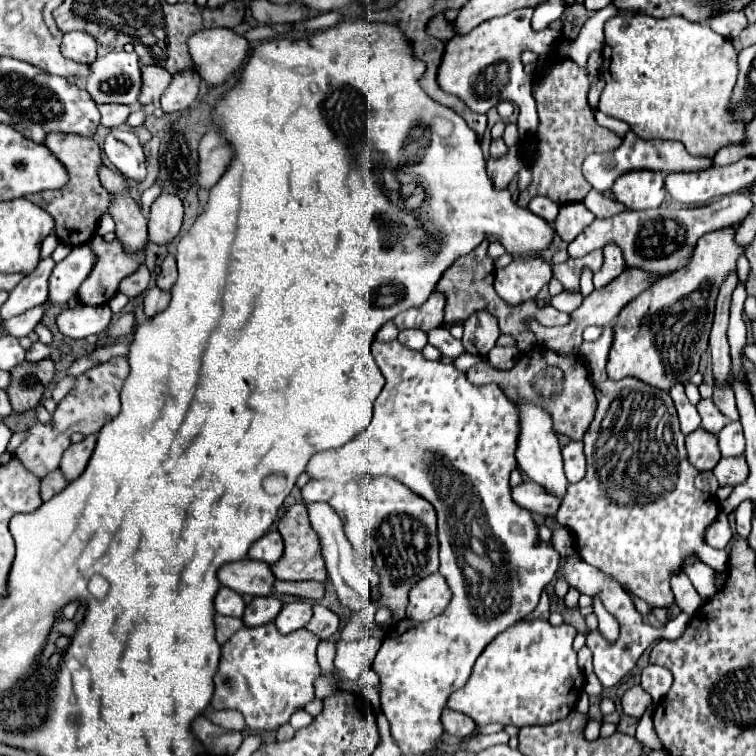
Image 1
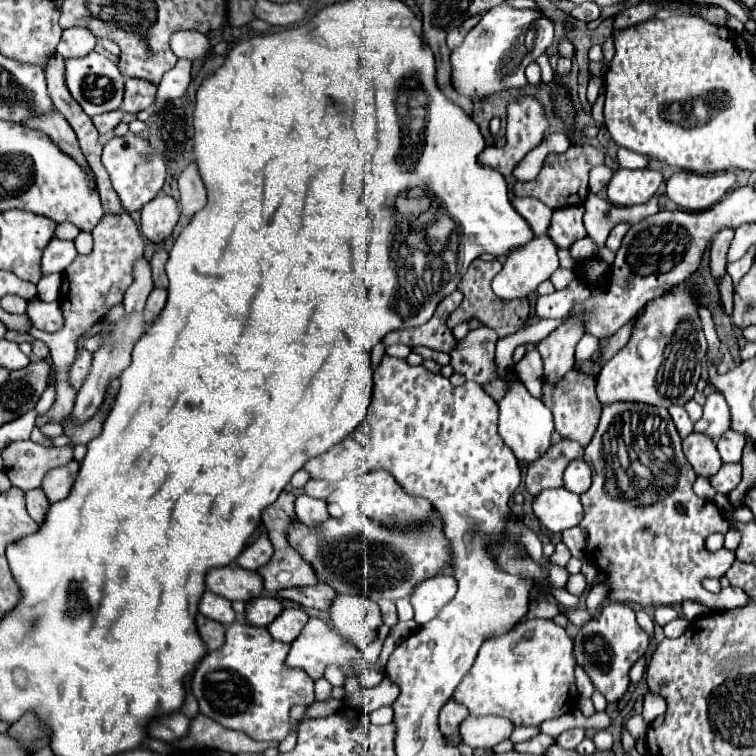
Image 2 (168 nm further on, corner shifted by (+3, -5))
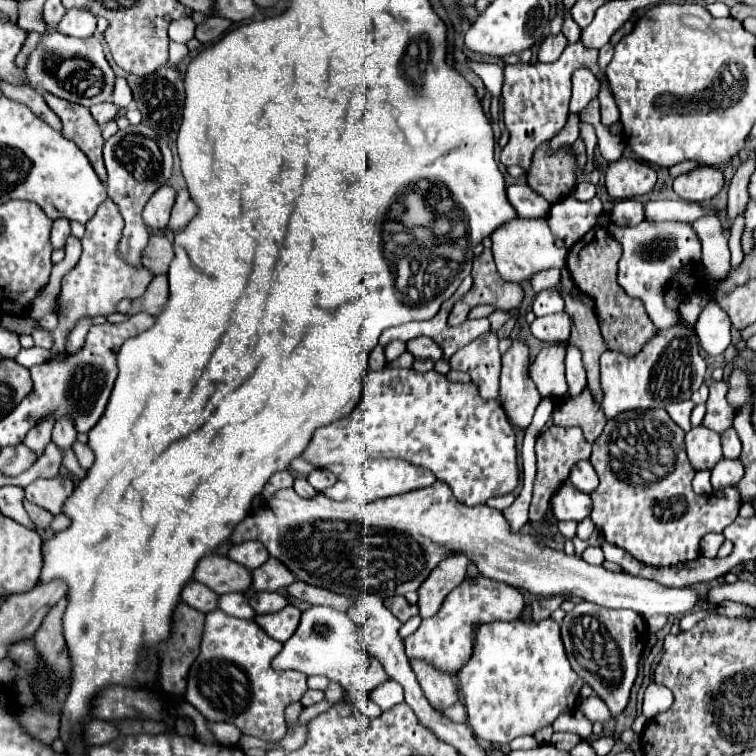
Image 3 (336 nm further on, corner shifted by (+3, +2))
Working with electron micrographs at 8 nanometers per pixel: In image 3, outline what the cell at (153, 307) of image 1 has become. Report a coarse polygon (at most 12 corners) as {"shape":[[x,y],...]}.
{"shape":[[155,275],[143,311],[157,317],[169,297],[167,275]]}

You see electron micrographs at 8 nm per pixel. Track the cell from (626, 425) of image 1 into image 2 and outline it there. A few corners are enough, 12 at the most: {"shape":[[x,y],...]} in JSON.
{"shape":[[609,404],[583,458],[607,600],[743,607],[729,530],[665,408]]}

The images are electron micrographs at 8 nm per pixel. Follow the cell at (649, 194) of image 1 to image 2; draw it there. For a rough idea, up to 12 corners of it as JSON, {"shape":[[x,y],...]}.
{"shape":[[619,168],[607,186],[617,206],[645,204],[663,176]]}

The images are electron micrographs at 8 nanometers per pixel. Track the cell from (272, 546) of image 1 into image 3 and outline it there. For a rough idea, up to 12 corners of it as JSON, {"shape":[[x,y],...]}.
{"shape":[[245,541],[229,557],[253,571],[269,559],[265,545]]}

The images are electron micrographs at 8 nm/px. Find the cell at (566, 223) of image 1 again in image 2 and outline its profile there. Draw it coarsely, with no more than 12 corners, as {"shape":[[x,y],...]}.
{"shape":[[583,206],[553,212],[549,236],[571,248],[585,236]]}

